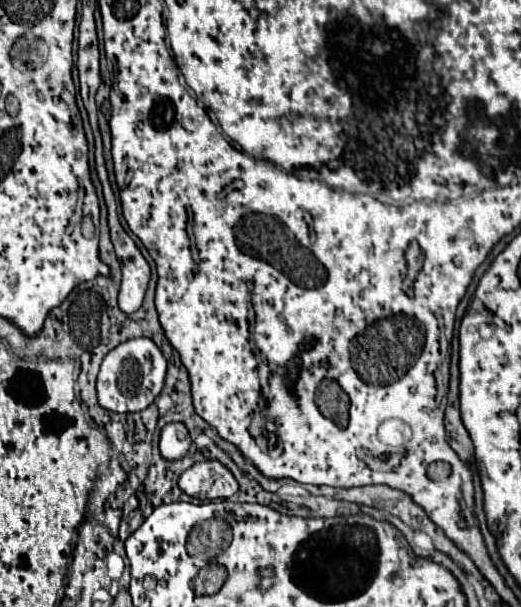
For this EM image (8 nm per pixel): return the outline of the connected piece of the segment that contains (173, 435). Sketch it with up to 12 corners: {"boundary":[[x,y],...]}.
{"boundary":[[182,422],[162,428],[160,452],[166,460],[182,458],[190,434]]}

